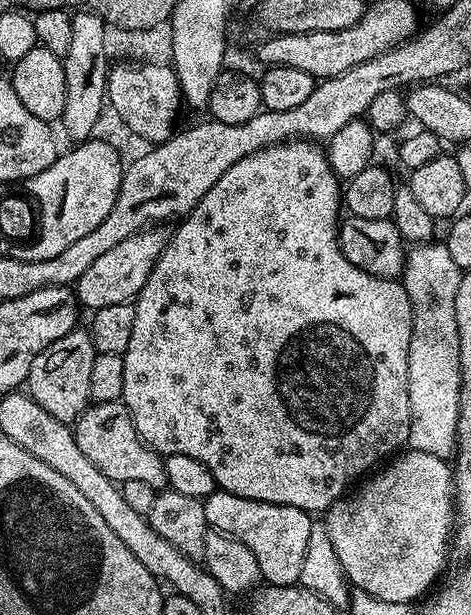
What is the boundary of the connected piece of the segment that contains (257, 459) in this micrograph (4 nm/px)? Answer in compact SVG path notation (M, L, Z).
M297 139L285 141L279 145L271 145L262 151L254 151L254 155L246 155L246 159L238 159L206 195L196 202L191 211L179 222L175 230L171 230L168 246L162 251L158 263L154 263L154 271L150 271L150 279L142 287L142 291L134 299L136 314L134 315L134 331L130 335L130 347L122 355L124 358L124 378L122 379L122 391L124 405L130 411L134 427L138 435L151 449L161 455L178 453L190 455L192 459L198 459L214 475L217 486L225 493L242 495L246 499L258 499L266 503L282 503L290 507L298 507L302 511L313 515L323 514L339 497L349 492L350 486L357 479L363 478L369 471L375 470L385 459L391 458L397 451L403 450L408 445L410 435L410 391L408 390L408 356L410 355L410 335L412 334L412 304L408 293L404 290L399 280L391 277L375 277L350 263L346 255L342 253L340 246L340 222L342 220L342 181L330 167L325 150L317 142L311 139Z

